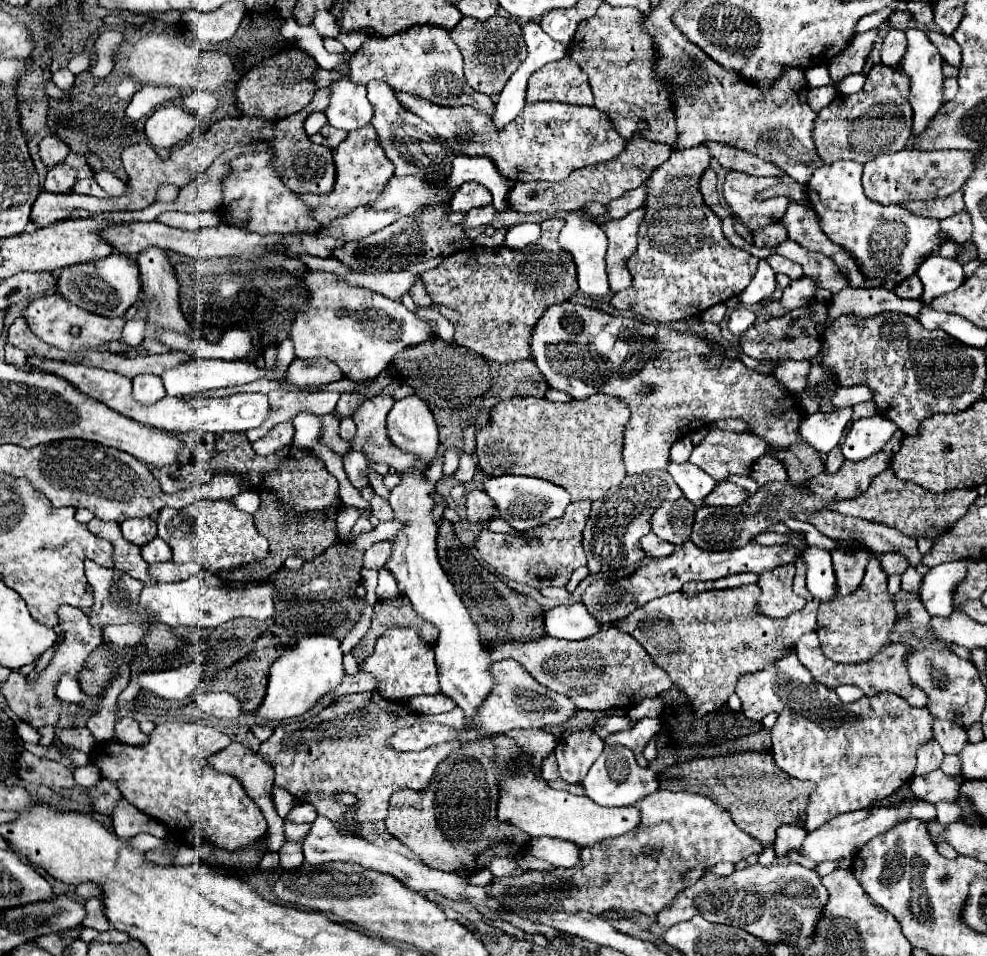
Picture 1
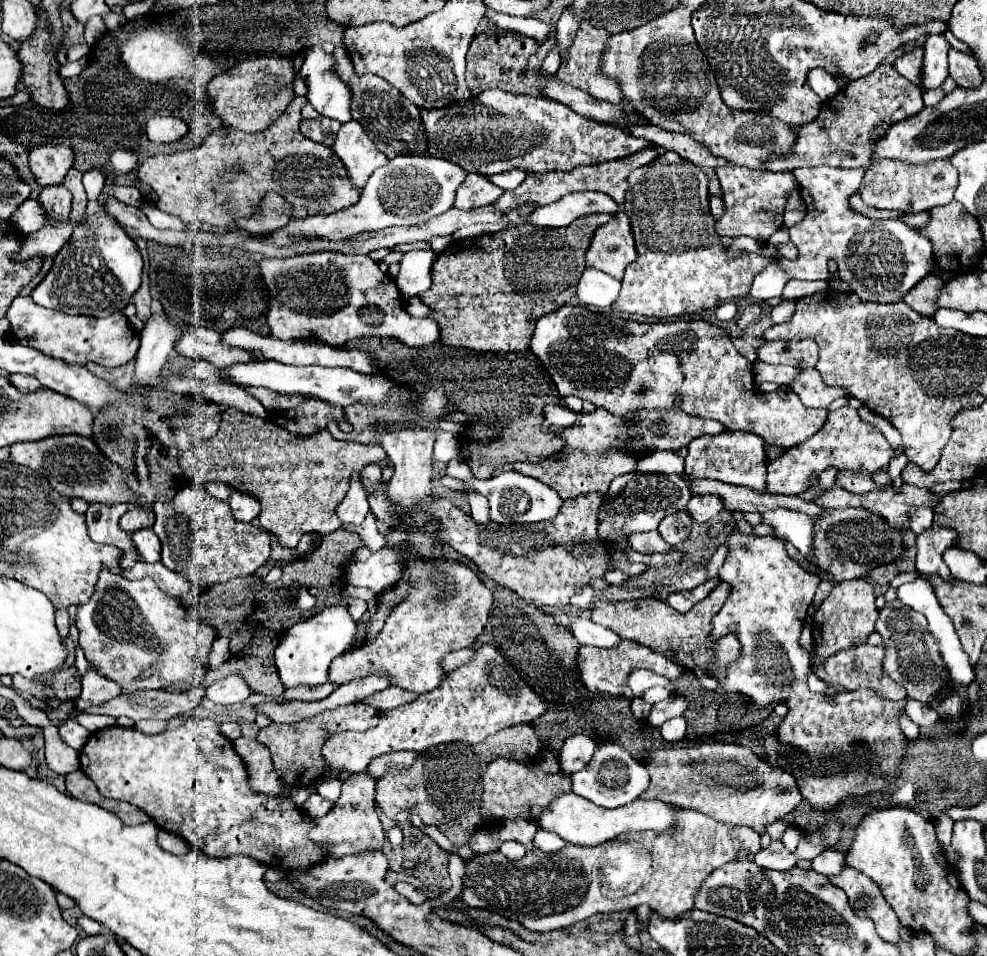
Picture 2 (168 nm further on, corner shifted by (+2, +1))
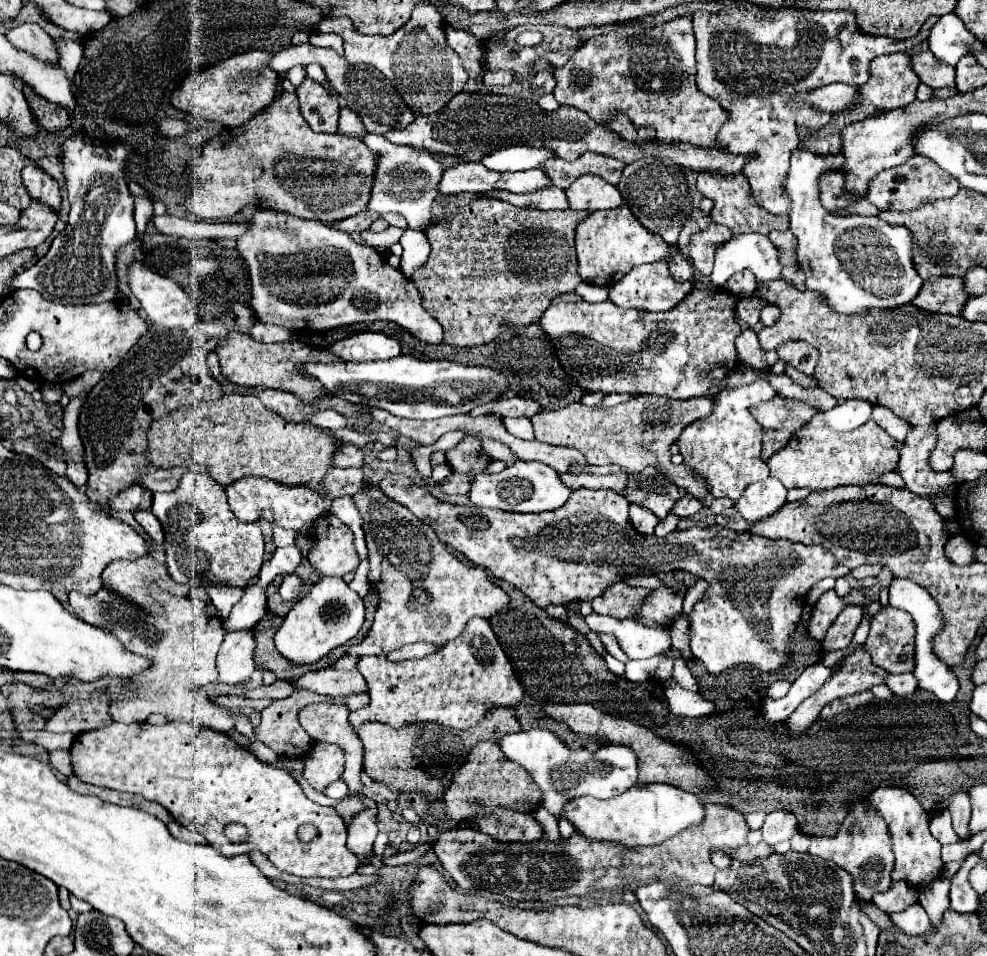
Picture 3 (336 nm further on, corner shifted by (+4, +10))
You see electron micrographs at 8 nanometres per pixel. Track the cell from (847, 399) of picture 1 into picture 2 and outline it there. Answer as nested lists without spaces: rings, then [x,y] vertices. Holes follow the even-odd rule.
[[[803,369],[799,379],[793,383],[793,391],[801,397],[801,403],[805,407],[813,409],[827,409],[835,399],[849,397],[845,389],[825,385],[817,369]]]

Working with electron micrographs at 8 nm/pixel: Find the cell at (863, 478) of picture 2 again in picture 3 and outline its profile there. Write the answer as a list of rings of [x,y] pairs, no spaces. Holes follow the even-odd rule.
[[[885,472],[883,476],[879,476],[879,482],[887,484],[887,486],[893,486],[893,488],[905,488],[903,478],[897,472]]]

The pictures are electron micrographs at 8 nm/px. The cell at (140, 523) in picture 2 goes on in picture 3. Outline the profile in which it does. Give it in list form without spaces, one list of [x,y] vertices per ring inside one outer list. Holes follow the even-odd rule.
[[[131,484],[123,492],[111,496],[109,506],[111,510],[127,510],[127,512],[137,512],[137,510],[149,510],[153,500],[153,492],[143,488],[141,484]]]

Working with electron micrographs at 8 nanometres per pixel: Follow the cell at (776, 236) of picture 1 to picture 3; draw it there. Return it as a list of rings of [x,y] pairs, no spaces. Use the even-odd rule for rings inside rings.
[[[771,232],[769,240],[783,252],[795,252],[795,236],[791,232]]]

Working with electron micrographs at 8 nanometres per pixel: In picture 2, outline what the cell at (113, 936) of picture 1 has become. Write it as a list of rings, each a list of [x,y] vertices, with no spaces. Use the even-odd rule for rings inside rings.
[[[81,917],[81,919],[79,919],[79,925],[83,927],[83,931],[85,931],[87,935],[101,935],[101,933],[105,933],[103,925],[99,925],[97,921],[93,921],[93,919],[89,919],[89,917]]]

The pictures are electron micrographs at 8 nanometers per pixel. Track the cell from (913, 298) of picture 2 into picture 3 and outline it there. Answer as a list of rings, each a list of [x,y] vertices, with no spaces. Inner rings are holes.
[[[943,276],[935,282],[925,282],[913,304],[917,308],[923,308],[925,312],[959,316],[967,300],[969,296],[967,292],[963,292],[963,278]]]

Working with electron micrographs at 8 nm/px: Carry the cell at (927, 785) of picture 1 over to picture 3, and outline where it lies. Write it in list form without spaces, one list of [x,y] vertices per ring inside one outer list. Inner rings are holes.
[[[955,792],[953,796],[949,796],[949,812],[953,818],[953,828],[959,834],[961,840],[965,840],[969,836],[969,818],[971,818],[971,802],[967,792]]]

